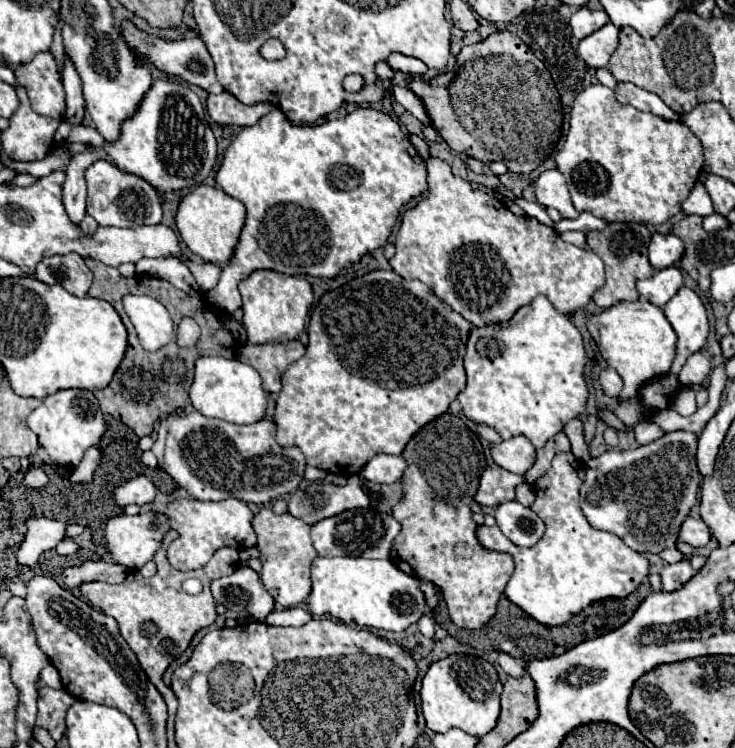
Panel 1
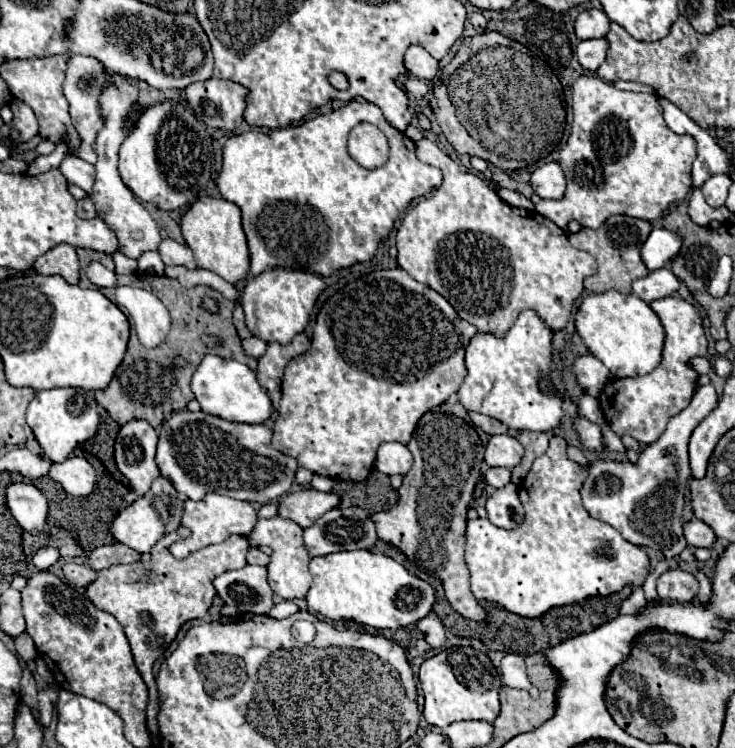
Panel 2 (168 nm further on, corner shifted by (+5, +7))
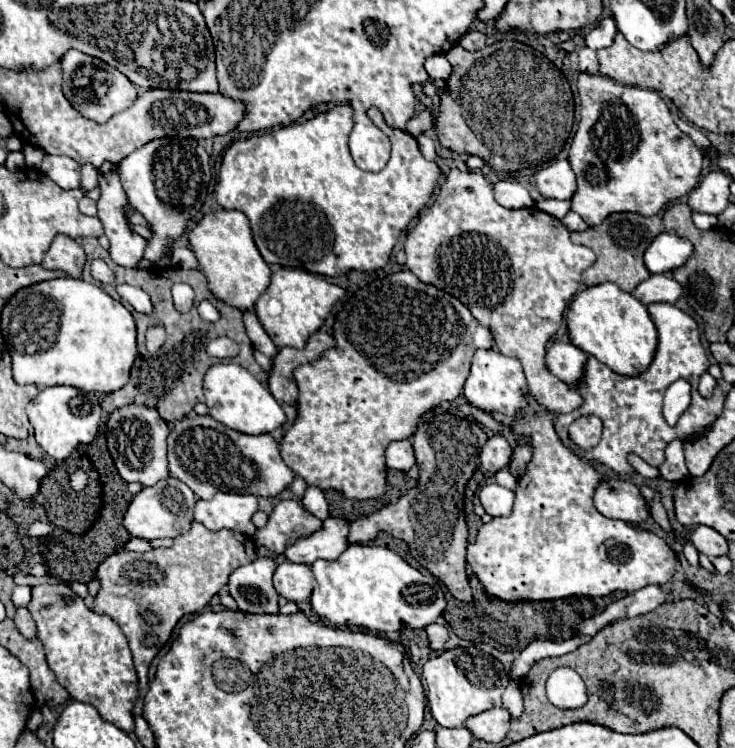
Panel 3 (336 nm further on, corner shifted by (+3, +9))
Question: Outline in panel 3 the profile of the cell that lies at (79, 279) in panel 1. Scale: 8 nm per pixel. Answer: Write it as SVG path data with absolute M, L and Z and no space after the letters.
M58 234L40 266L48 268L48 270L64 270L72 278L78 278L82 274L84 262L86 262L86 254L84 254L80 242L72 240L70 236Z

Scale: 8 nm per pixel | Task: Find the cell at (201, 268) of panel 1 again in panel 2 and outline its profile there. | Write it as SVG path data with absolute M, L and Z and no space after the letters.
M164 240L160 244L160 250L158 252L160 252L160 258L162 258L162 262L166 266L184 266L188 270L198 268L196 262L194 262L192 250L188 246L182 246L182 244L174 242L174 240Z

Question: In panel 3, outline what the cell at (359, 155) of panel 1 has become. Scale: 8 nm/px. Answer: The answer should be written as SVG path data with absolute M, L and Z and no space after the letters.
M340 104L328 110L326 114L318 114L316 118L306 122L282 126L246 140L236 140L226 150L220 166L216 200L222 208L240 210L248 216L254 242L268 264L302 268L330 278L350 270L378 270L390 260L392 248L398 242L404 228L420 214L424 204L428 204L440 176L438 164L428 162L420 154L414 136L410 136L404 130L390 128L376 108L368 110L368 116L384 134L388 134L392 142L390 160L386 168L382 168L380 172L360 170L350 156L350 104Z

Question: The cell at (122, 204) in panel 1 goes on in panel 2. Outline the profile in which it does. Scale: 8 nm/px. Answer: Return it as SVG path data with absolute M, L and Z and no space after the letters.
M66 156L60 164L60 172L64 178L76 186L80 186L88 196L92 196L92 186L94 186L94 166L76 158L76 156Z

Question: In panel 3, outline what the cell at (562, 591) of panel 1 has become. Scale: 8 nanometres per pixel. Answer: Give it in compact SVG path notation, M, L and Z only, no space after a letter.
M536 412L524 414L510 424L510 430L518 430L518 436L532 446L532 460L526 466L524 476L518 478L516 500L510 516L494 518L490 524L482 524L474 544L468 544L468 564L478 576L488 594L506 600L558 600L568 596L608 596L616 590L636 592L648 584L662 586L676 572L676 558L670 546L650 530L642 530L624 520L612 520L602 516L592 502L594 488L600 486L600 474L574 456L554 432L554 414Z

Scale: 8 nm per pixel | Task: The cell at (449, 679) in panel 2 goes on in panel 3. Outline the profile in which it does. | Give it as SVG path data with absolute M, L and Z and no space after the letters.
M474 646L452 648L436 658L430 658L422 668L422 676L426 678L428 686L426 696L432 716L444 728L460 728L470 716L502 706L502 692L510 682L502 662Z

